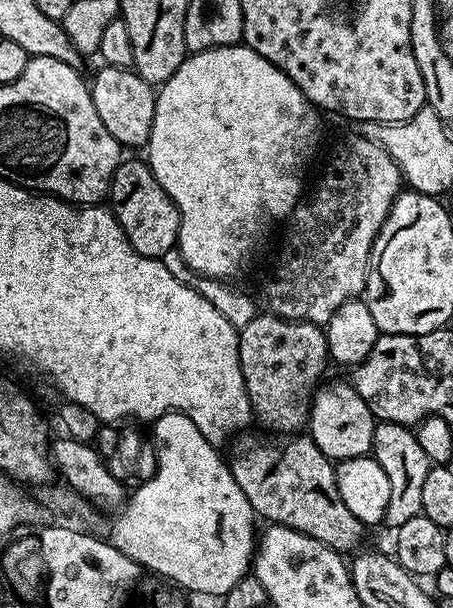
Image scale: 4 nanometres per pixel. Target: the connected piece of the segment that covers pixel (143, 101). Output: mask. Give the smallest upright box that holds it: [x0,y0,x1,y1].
[89,65,156,150]

